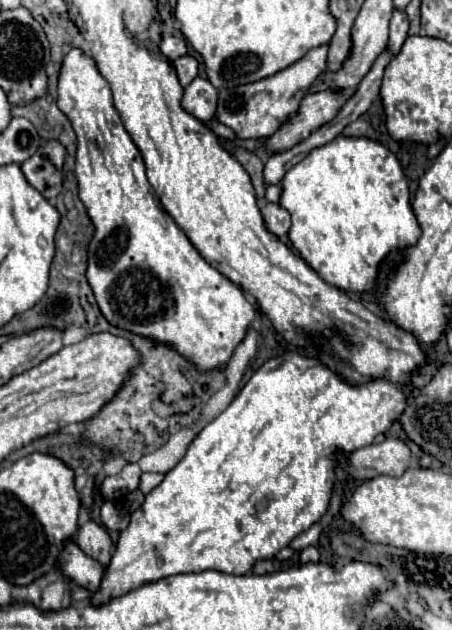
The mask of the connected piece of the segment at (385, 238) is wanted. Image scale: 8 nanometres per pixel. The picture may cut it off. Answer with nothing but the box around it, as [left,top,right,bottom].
[278,136,422,292]

